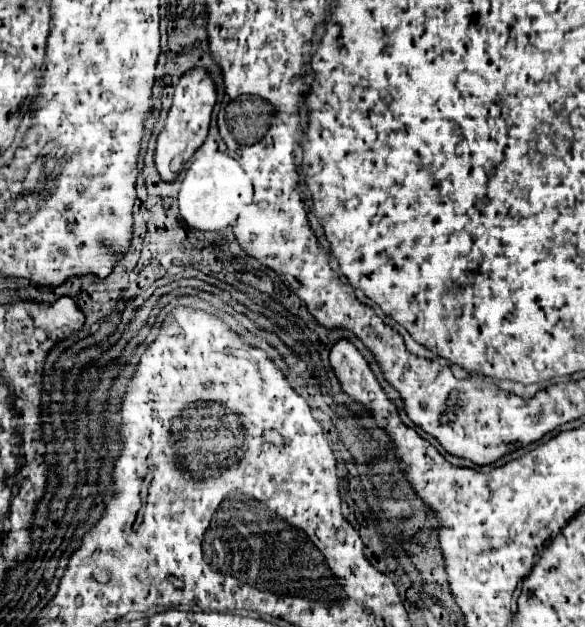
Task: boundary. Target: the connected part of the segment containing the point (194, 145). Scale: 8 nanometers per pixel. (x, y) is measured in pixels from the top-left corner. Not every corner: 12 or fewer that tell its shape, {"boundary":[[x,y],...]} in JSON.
{"boundary":[[204,67],[176,83],[156,167],[176,179],[204,143],[216,83]]}

